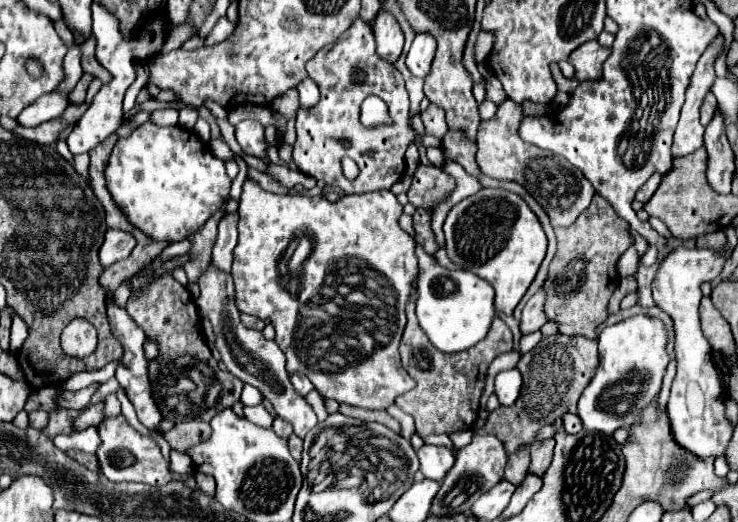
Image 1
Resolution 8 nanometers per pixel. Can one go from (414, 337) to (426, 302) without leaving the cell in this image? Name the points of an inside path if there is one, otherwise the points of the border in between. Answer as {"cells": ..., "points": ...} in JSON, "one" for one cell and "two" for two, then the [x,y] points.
{"cells":"two","points":[[415,290],[417,294],[415,301],[416,316],[421,329],[429,337],[429,341],[443,353],[457,354],[468,349]]}

